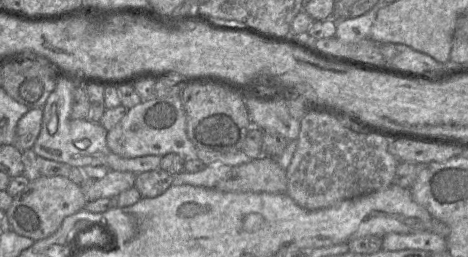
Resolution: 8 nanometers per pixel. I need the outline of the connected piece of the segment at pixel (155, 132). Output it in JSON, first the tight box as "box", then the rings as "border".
{"box":[107,96,197,159],"border":[[[180,96],[156,97],[131,107],[122,119],[108,131],[107,146],[123,158],[145,155],[164,156],[175,153],[185,159],[197,159],[197,148],[186,133],[186,114]]]}

